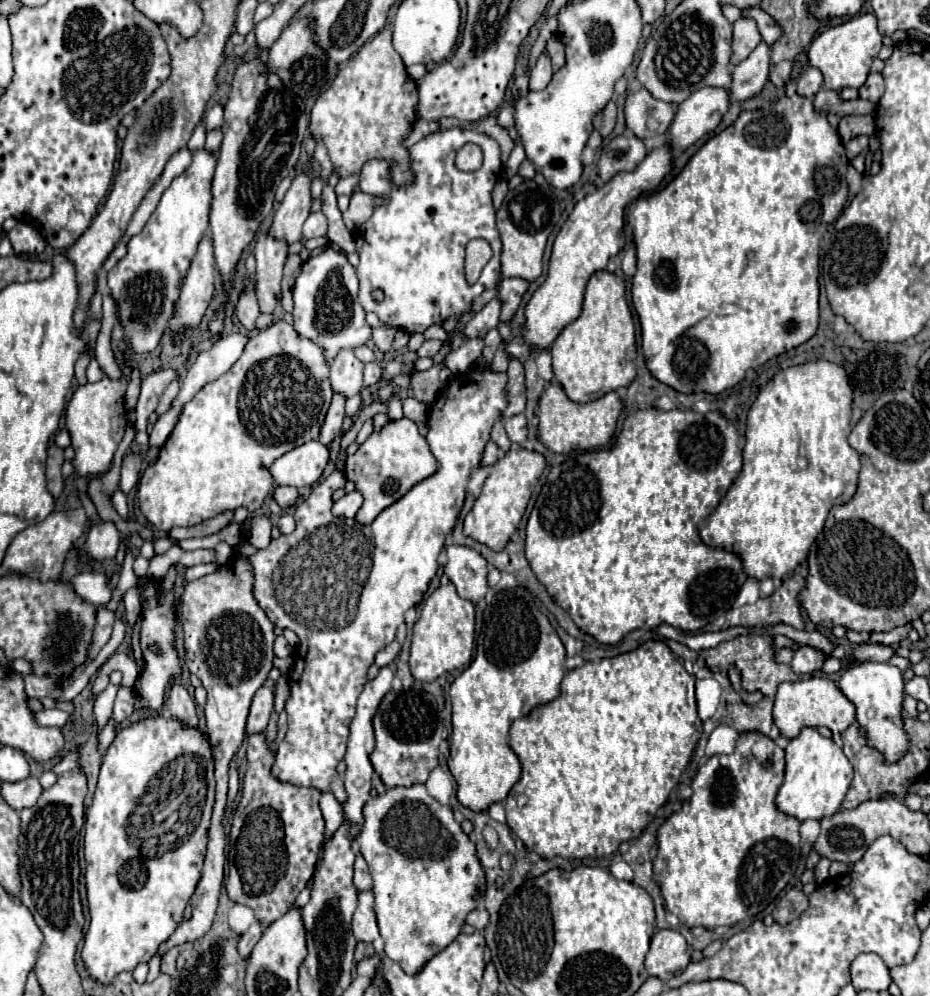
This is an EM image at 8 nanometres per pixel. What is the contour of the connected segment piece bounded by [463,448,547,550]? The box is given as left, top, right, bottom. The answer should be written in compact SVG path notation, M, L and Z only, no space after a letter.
M517 448L505 452L501 460L497 460L493 472L489 474L479 498L475 500L473 510L465 517L463 523L463 533L491 550L503 550L505 544L509 542L509 536L517 530L521 516L527 508L527 502L547 466L547 460L543 454Z

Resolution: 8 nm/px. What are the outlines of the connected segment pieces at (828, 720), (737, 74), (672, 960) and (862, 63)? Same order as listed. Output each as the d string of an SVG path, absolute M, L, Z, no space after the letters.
M807 678L799 682L783 682L779 684L775 706L773 706L773 722L779 728L781 736L795 738L807 726L819 728L825 726L835 734L841 734L855 722L855 706L845 698L845 694L837 688L837 684L829 678Z
M759 44L749 58L739 62L733 70L733 86L731 86L731 98L735 102L753 98L759 94L769 78L769 64L771 64L771 46Z
M659 930L651 938L651 948L645 958L645 968L651 976L671 980L683 972L691 960L691 948L677 930Z
M861 14L837 26L823 30L809 46L807 56L809 64L819 68L823 74L823 82L829 90L843 90L843 88L861 88L867 80L869 66L873 58L881 50L881 34L877 30L877 18L873 14Z

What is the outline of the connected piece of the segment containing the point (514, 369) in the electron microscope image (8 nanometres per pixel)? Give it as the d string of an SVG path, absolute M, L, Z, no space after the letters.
M511 358L509 360L509 368L507 368L507 376L509 376L509 384L507 384L507 398L509 398L509 406L503 412L503 418L513 416L513 414L521 414L525 410L525 370L523 370L523 362L519 358Z

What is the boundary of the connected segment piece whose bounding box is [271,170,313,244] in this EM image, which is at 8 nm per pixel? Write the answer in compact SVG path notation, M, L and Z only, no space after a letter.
M311 170L301 172L293 180L289 192L285 194L285 198L279 204L279 208L275 212L275 218L273 218L271 232L273 232L275 238L283 238L289 244L303 238L301 226L307 220L307 216L311 214L311 204L313 204L311 180L313 180Z

